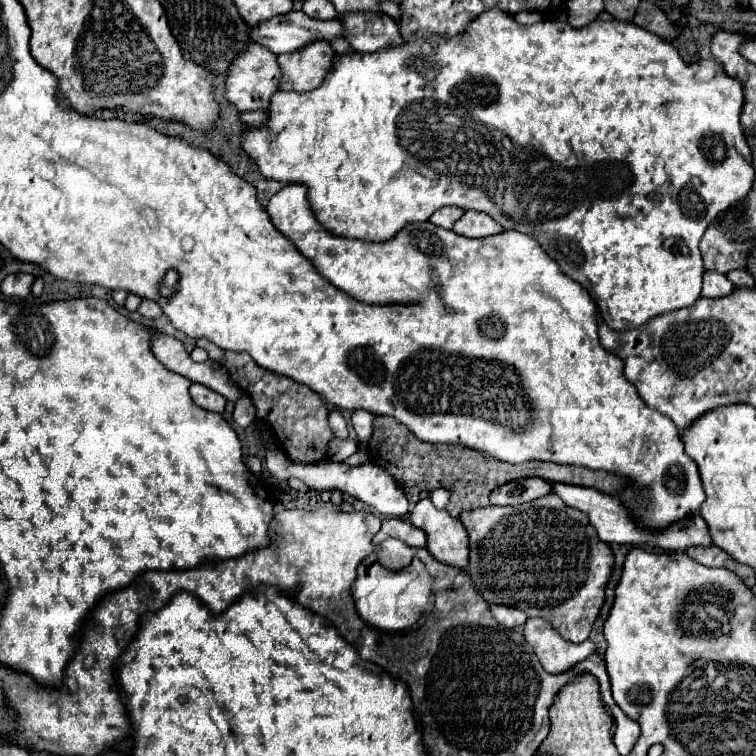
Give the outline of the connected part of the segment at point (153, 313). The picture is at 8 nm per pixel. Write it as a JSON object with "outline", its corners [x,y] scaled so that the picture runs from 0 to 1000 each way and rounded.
{"outline":[[[189,396],[181,411],[184,411],[189,419],[194,419],[194,422],[205,422],[205,419],[213,419],[213,417],[216,417],[213,406],[210,406],[205,398],[200,398],[200,396]]]}

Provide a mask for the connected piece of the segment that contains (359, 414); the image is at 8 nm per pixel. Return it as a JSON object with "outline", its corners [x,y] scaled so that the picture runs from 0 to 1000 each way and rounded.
{"outline":[[[470,544],[464,552],[464,562],[475,578],[475,586],[485,586],[493,573],[493,552],[488,544]]]}

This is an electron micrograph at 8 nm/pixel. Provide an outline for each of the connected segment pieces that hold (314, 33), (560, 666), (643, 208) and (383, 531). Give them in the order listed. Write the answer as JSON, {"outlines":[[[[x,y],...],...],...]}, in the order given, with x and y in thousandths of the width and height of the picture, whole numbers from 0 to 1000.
{"outlines":[[[[401,15],[374,17],[358,28],[348,28],[348,33],[332,36],[332,52],[364,73],[385,70],[419,52],[438,54],[440,49],[451,49],[448,25],[422,28],[406,22]]],[[[697,819],[692,835],[697,851],[708,858],[718,885],[724,890],[745,890],[758,885],[790,861],[790,853],[776,845],[771,851],[753,851],[718,819]]],[[[644,12],[644,17],[636,17],[612,41],[612,49],[570,49],[570,54],[533,57],[528,65],[507,65],[507,70],[478,73],[475,67],[467,67],[467,73],[448,73],[443,91],[438,91],[433,107],[427,107],[422,118],[414,118],[411,123],[366,120],[353,144],[353,163],[345,168],[324,165],[319,192],[340,216],[348,234],[403,245],[411,279],[443,313],[515,319],[533,298],[565,292],[589,271],[639,279],[665,303],[679,303],[713,319],[718,332],[737,345],[742,358],[776,382],[790,401],[798,425],[811,438],[829,438],[874,414],[914,406],[927,393],[933,356],[925,335],[925,316],[935,306],[935,298],[959,282],[962,274],[988,261],[999,234],[993,197],[978,165],[980,142],[983,115],[970,102],[962,102],[948,81],[906,83],[885,54],[877,54],[840,30],[784,28],[769,38],[745,28],[687,33],[676,17]]],[[[528,684],[507,689],[501,705],[493,710],[493,721],[501,721],[504,716],[509,716],[515,710],[525,710],[544,724],[562,724],[562,716],[565,716],[562,705],[557,700],[544,694],[538,687],[528,687]]]]}

